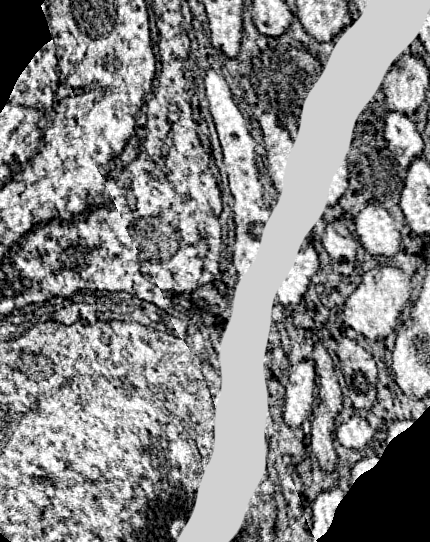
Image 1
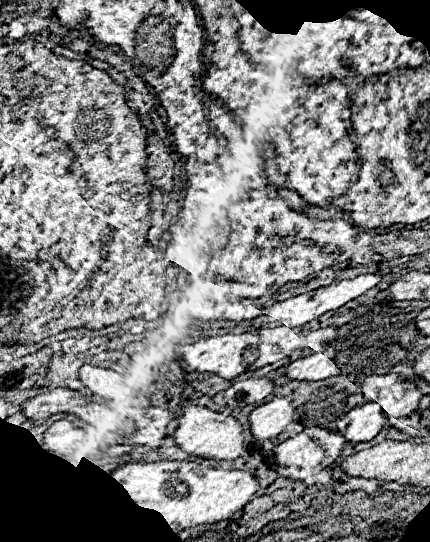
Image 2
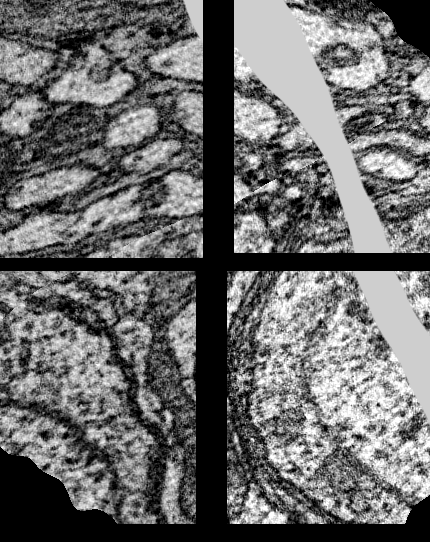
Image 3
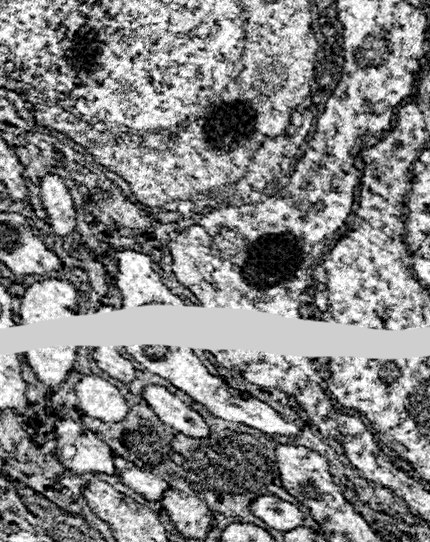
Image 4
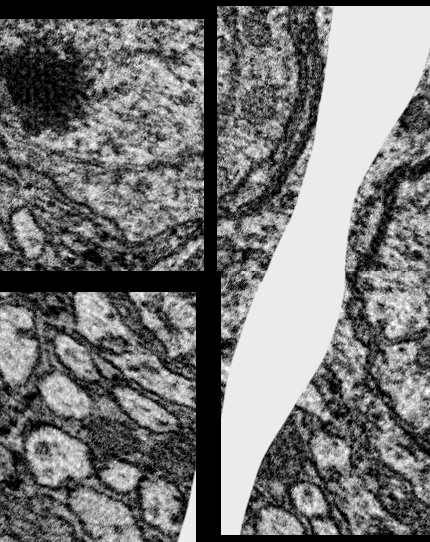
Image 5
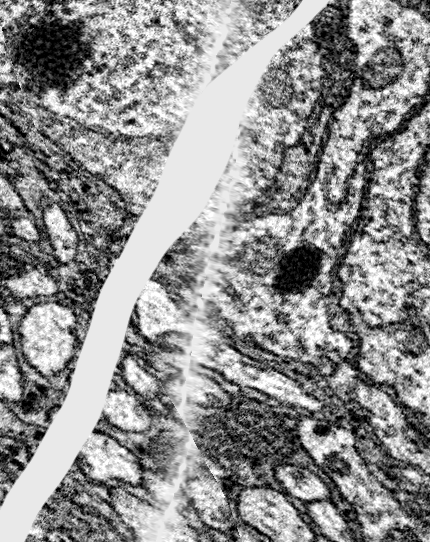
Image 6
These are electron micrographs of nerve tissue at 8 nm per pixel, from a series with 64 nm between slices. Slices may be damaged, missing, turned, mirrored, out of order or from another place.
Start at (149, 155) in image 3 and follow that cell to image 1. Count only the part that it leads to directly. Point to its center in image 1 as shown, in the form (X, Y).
(341, 248)

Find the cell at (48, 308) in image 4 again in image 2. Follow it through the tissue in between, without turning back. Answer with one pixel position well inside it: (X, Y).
(204, 432)

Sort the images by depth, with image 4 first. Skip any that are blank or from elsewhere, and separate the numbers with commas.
4, 6, 5, 2, 1, 3

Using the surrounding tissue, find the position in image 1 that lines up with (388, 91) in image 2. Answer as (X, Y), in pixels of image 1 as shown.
(63, 52)

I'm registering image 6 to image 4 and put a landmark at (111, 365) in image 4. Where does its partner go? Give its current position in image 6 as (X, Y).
(130, 379)

